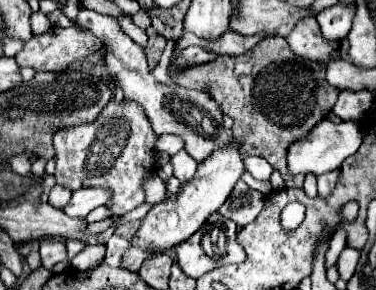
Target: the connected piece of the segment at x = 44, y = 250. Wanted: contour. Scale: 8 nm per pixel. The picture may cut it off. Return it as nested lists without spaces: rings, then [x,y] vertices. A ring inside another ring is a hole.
[[[43,241],[43,243],[41,243],[41,249],[39,249],[39,253],[41,253],[43,267],[49,267],[49,271],[51,271],[51,267],[53,267],[55,263],[61,263],[61,261],[67,261],[67,259],[69,259],[65,243]]]

